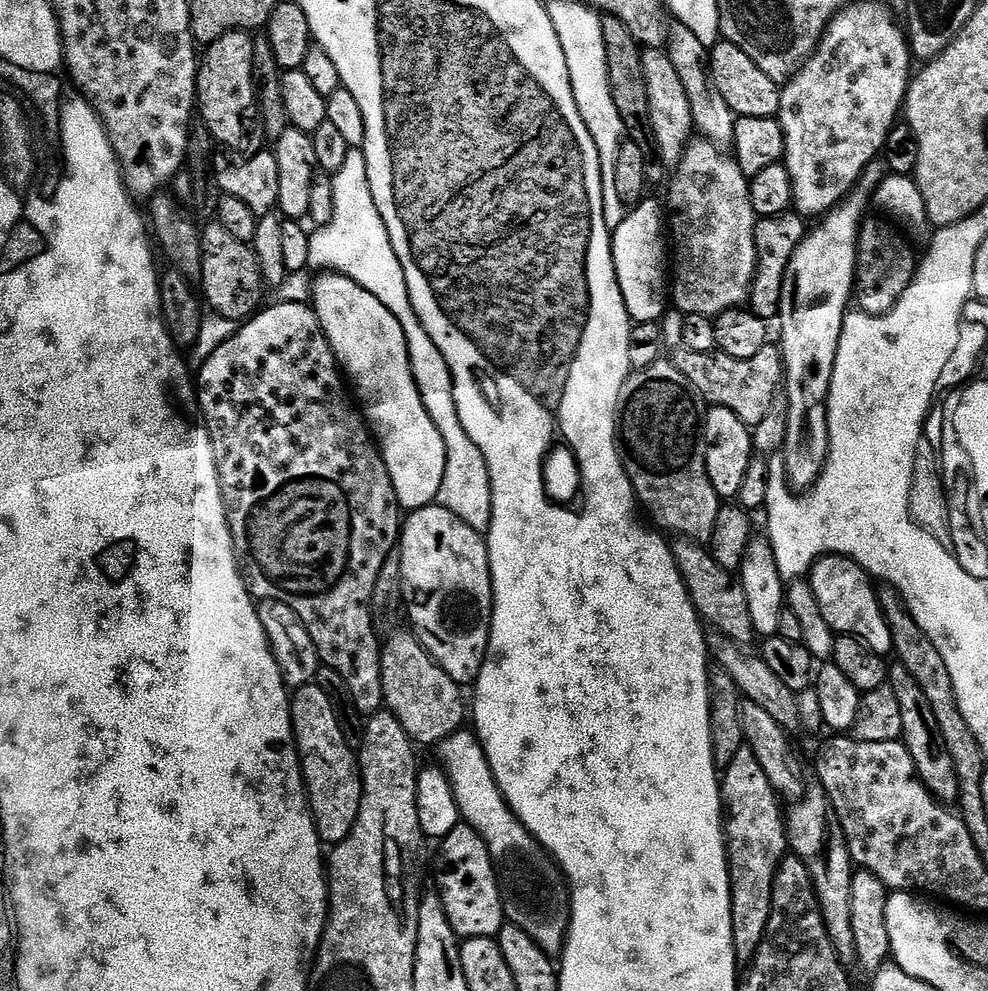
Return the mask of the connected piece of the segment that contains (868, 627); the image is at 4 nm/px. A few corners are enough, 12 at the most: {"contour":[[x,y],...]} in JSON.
{"contour":[[846,556],[810,569],[833,632],[893,651],[873,577]]}

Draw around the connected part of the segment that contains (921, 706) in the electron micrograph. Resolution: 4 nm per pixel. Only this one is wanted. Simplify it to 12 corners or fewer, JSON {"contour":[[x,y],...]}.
{"contour":[[900,662],[890,683],[902,742],[941,802],[958,797],[954,764],[926,694]]}

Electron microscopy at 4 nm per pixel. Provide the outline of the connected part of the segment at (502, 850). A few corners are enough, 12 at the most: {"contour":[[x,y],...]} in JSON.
{"contour":[[475,731],[440,741],[507,923],[563,953],[570,889],[512,813]]}

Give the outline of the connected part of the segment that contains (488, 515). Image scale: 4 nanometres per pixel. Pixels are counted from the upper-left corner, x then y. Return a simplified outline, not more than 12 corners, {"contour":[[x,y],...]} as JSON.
{"contour":[[406,336],[423,405],[446,446],[437,504],[487,535],[489,468],[466,434],[441,352]]}

